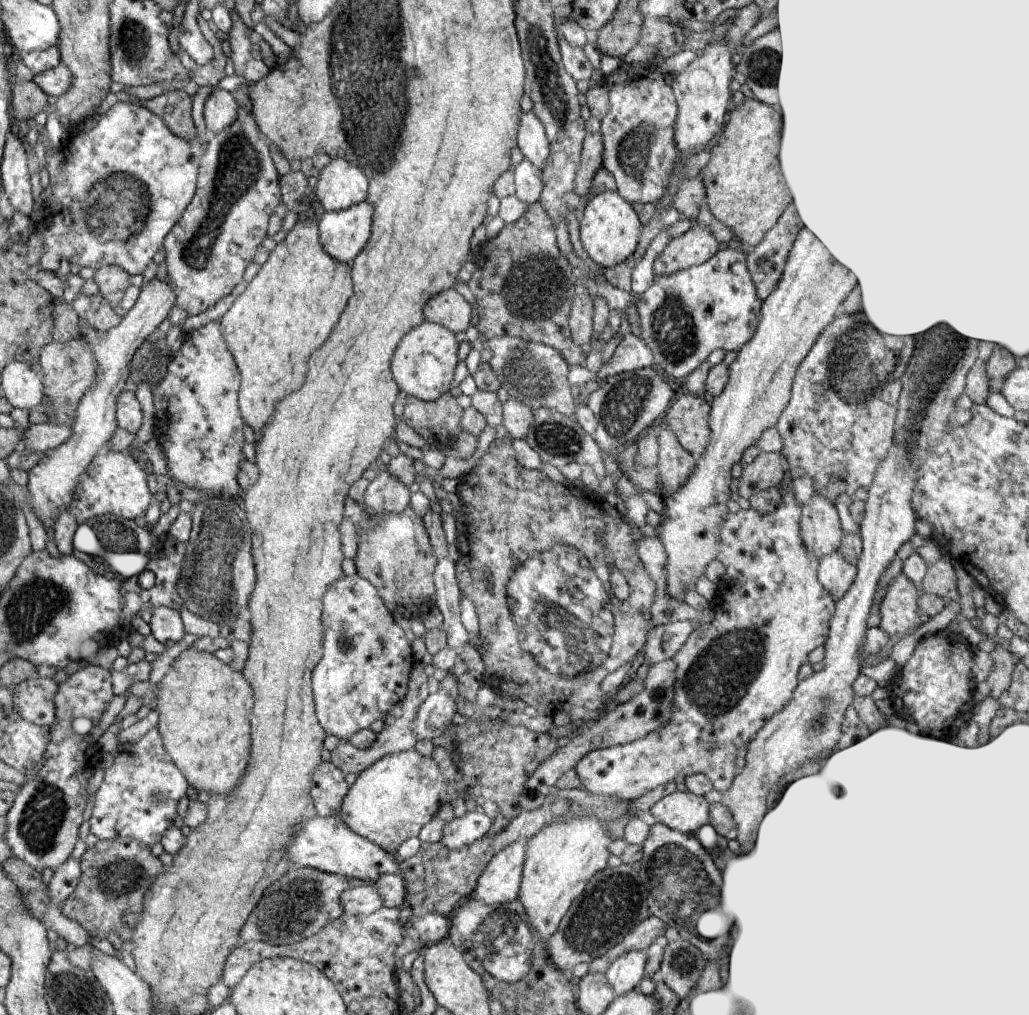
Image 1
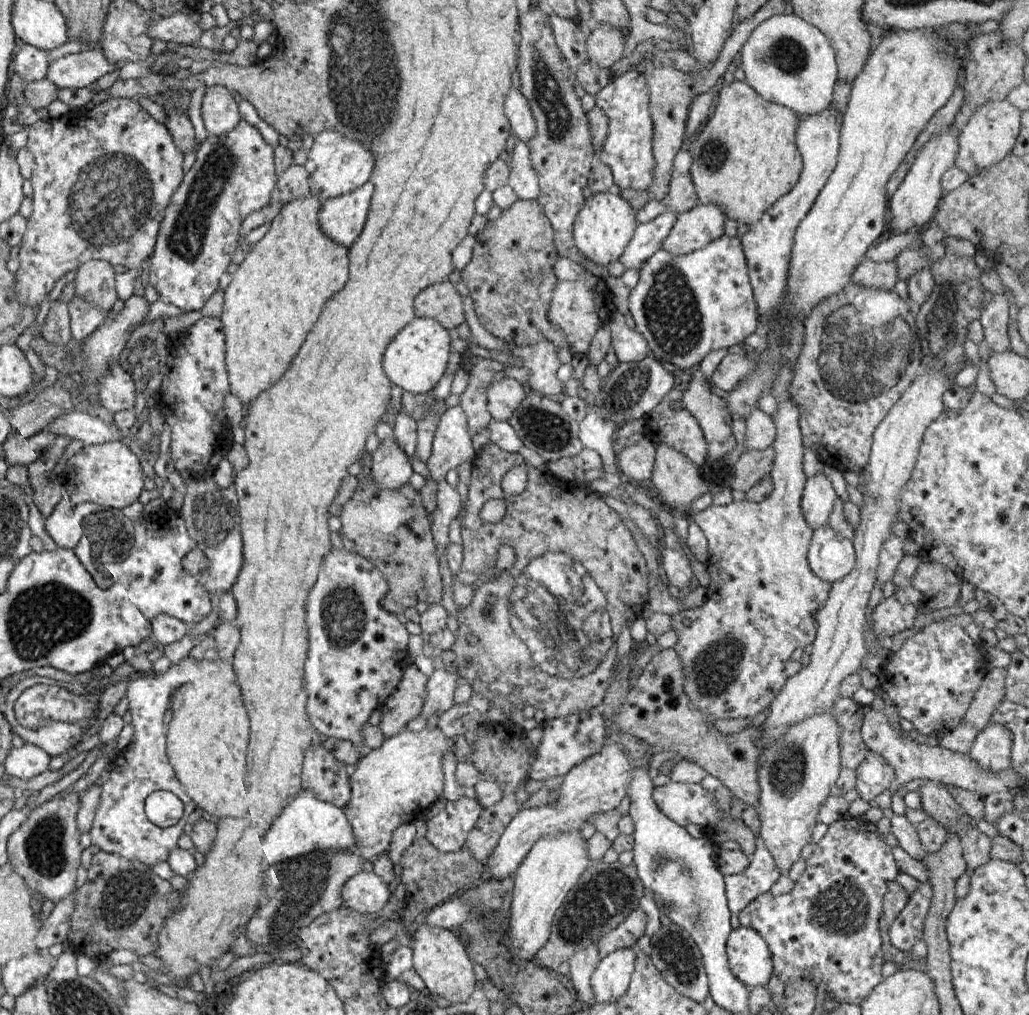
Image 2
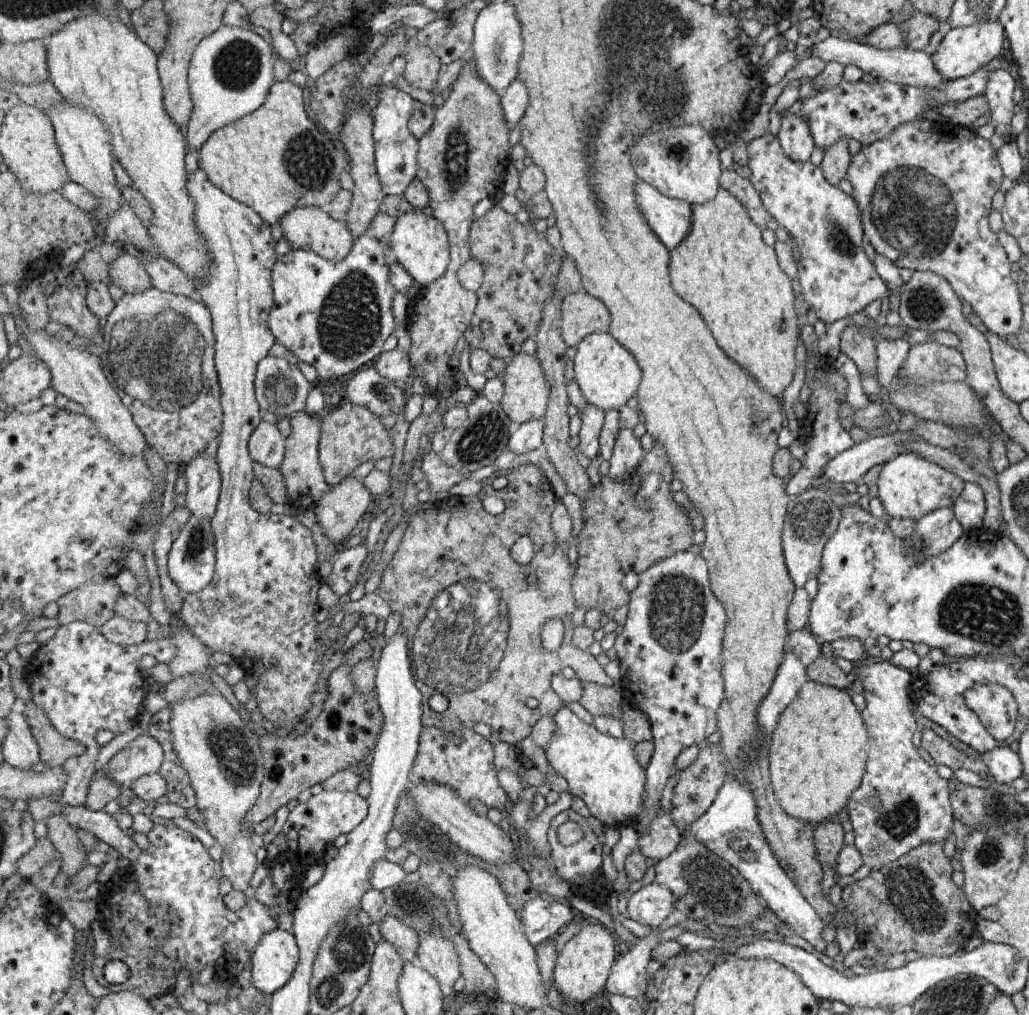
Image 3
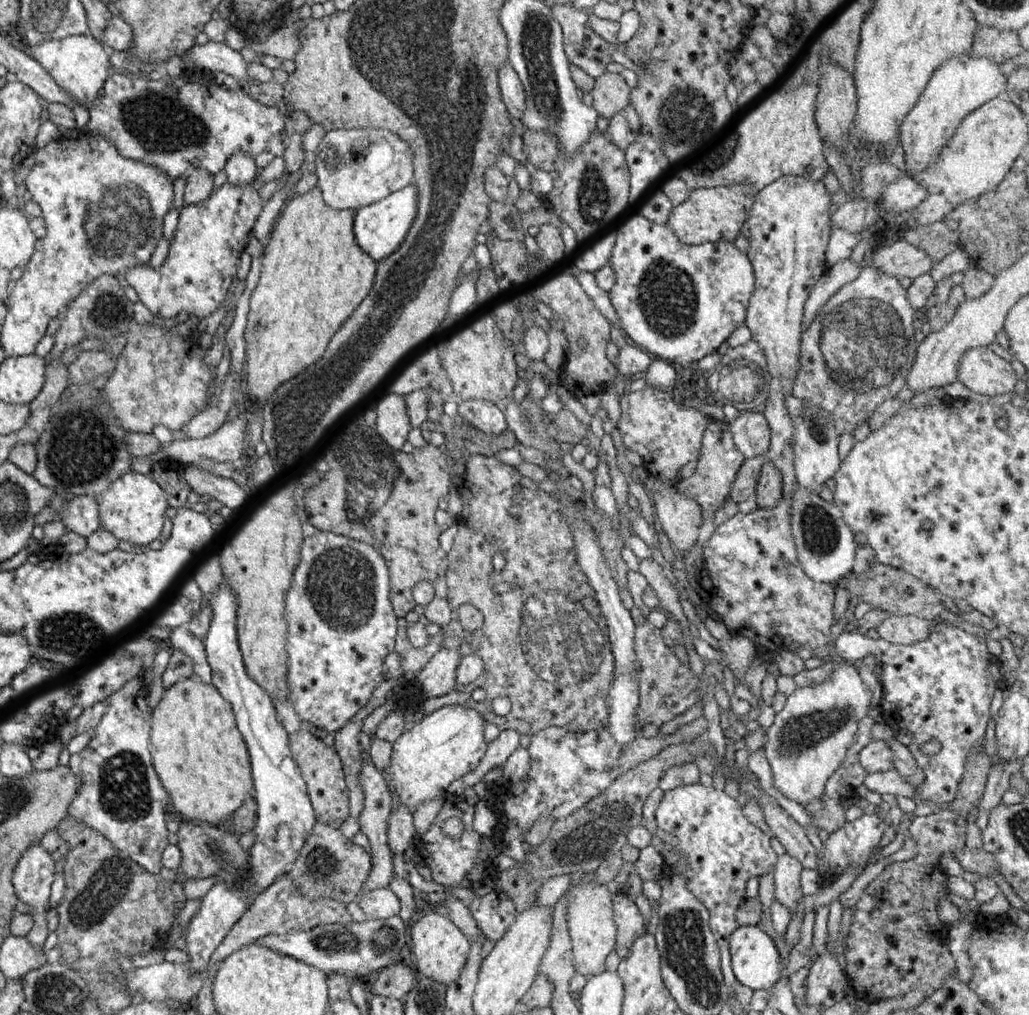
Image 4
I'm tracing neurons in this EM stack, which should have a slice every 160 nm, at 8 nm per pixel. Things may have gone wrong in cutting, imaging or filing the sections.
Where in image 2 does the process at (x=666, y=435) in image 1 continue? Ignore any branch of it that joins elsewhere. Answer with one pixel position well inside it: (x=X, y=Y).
(x=676, y=481)

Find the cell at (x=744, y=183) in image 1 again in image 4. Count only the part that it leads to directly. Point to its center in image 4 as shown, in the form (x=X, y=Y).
(x=745, y=132)

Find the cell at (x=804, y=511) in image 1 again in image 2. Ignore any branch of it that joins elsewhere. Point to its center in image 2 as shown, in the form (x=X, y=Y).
(x=819, y=497)

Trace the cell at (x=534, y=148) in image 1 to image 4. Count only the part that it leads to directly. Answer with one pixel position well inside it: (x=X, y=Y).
(x=513, y=90)

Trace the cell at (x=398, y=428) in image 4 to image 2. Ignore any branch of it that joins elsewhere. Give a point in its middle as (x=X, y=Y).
(x=390, y=467)

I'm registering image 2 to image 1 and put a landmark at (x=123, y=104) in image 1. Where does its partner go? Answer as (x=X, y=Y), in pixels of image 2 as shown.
(x=117, y=94)

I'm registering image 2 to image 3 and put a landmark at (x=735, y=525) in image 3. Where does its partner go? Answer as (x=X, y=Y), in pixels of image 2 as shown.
(x=287, y=515)

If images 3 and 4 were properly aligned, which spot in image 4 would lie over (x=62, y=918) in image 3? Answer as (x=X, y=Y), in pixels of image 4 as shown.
(x=965, y=917)

